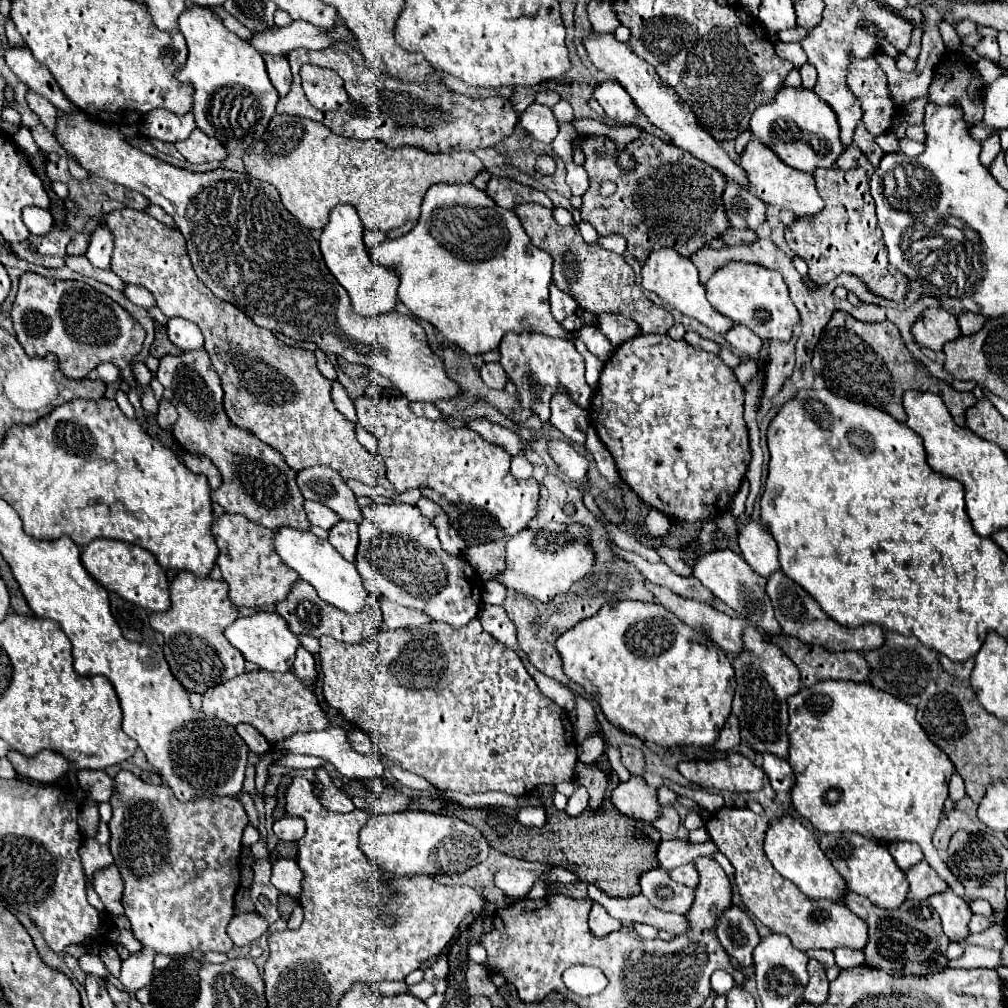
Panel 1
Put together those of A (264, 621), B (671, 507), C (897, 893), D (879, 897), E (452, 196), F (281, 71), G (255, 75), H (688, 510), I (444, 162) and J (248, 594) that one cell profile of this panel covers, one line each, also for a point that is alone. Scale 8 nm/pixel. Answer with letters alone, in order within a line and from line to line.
A
B H
C D
E
F
G
I
J

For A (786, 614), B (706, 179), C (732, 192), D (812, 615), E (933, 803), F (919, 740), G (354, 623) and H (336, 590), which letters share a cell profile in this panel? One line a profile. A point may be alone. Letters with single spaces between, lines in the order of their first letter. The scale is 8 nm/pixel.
A D
B
C
E F
G
H

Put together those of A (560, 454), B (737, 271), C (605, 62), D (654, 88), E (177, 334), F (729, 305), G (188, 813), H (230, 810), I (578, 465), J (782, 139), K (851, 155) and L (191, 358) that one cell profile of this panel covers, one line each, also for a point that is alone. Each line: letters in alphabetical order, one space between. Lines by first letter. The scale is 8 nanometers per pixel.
A I
B F
C D
E
G H
J
K
L

